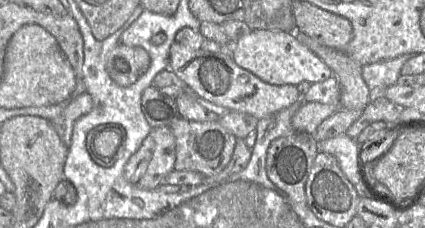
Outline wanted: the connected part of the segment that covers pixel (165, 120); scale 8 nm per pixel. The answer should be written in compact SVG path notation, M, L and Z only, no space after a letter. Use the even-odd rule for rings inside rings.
M153 86L147 87L141 96L141 106L152 128L170 127L181 118L175 99L163 94Z

